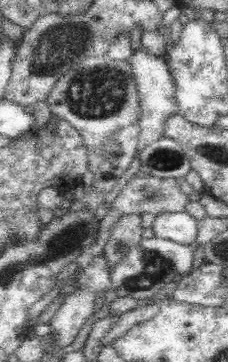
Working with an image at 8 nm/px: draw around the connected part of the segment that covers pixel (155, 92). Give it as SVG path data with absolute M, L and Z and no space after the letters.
M140 46L138 50L134 50L134 54L127 59L131 65L133 81L136 84L137 97L141 108L141 116L139 117L139 143L137 150L142 150L144 146L148 146L162 137L162 126L164 126L164 118L168 114L176 112L175 86L171 80L171 72L166 65L164 55L152 54L146 46Z

